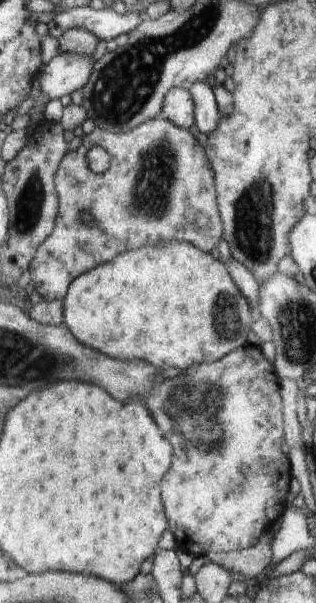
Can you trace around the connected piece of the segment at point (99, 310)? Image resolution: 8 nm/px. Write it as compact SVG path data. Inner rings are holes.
M172 240L172 242L160 242L160 246L142 246L142 248L136 248L136 250L126 250L124 254L118 254L112 262L104 262L104 264L96 266L94 270L90 270L86 274L80 274L68 287L63 300L63 324L66 325L66 328L70 330L78 342L101 352L104 356L108 356L108 358L115 358L116 360L122 360L122 358L128 360L128 358L132 358L132 360L142 362L146 360L147 363L150 363L154 368L158 368L159 370L166 370L171 367L186 370L190 366L218 362L219 358L226 356L232 350L247 345L248 334L252 330L250 325L253 321L254 312L250 310L248 299L240 294L240 290L236 288L236 284L234 284L228 269L221 260L216 260L213 255L198 250L192 244L176 242L176 240Z

